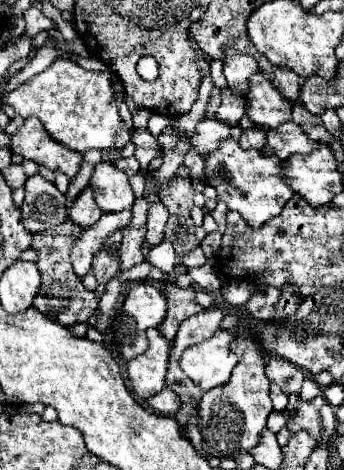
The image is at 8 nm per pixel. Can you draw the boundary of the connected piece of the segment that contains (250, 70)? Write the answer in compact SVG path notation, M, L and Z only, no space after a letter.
M226 48L224 58L224 78L228 86L234 92L246 92L248 90L248 78L258 72L258 64L252 56L234 52L234 48Z

